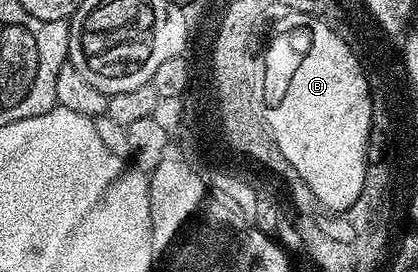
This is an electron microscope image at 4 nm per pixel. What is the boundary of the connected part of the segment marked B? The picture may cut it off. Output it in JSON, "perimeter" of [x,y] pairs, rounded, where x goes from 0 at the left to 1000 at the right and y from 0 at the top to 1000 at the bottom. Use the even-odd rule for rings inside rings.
{"perimeter":[[[785,77],[720,88],[725,206],[687,331],[648,346],[634,415],[667,551],[787,779],[825,776],[868,706],[890,471],[883,301],[849,191]]]}

